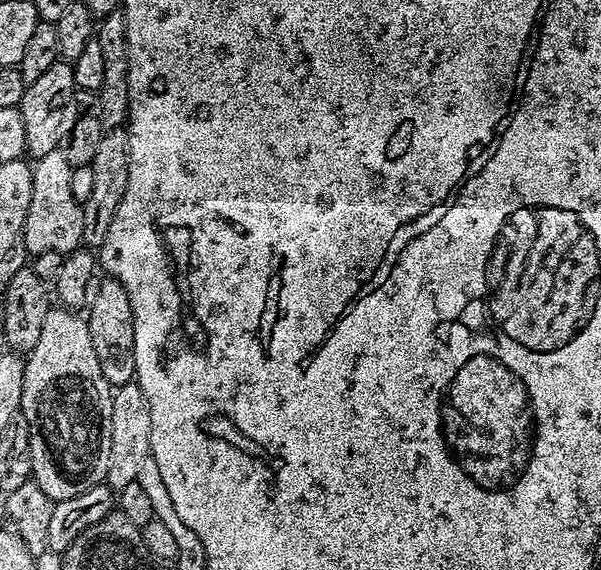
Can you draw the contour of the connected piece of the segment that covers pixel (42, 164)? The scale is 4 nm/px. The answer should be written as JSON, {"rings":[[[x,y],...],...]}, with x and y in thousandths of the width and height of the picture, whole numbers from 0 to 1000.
{"rings":[[[98,263],[78,268],[78,275],[53,288],[52,360],[45,367],[42,389],[42,437],[50,449],[65,444],[98,444],[110,449],[136,432],[138,374],[136,358],[125,353],[118,339],[121,291]]]}

